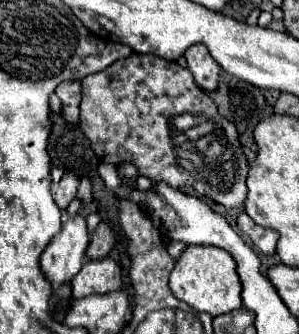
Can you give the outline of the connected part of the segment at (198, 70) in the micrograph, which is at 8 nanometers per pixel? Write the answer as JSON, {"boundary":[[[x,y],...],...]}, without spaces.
{"boundary":[[[192,45],[184,53],[188,61],[188,69],[194,75],[194,81],[204,91],[216,91],[218,89],[218,77],[220,77],[220,65],[212,59],[208,49],[204,45]]]}

